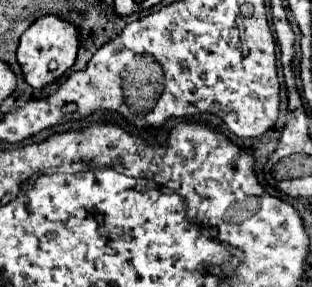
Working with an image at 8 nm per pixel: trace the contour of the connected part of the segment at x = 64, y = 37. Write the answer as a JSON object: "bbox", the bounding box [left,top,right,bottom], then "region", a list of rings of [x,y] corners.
{"bbox":[16,16,78,90],"region":[[[44,16],[40,20],[36,20],[20,38],[18,50],[16,50],[16,60],[22,68],[24,80],[34,88],[34,90],[42,90],[44,86],[56,82],[62,78],[62,74],[74,64],[76,60],[76,52],[78,52],[78,30],[56,18],[56,16]]]}

